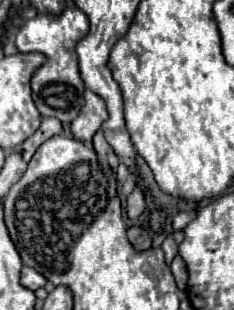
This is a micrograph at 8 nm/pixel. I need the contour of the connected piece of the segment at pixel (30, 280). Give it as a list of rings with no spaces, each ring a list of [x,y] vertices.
[[[22,266],[20,284],[26,286],[26,288],[30,288],[30,290],[38,290],[38,288],[42,288],[46,284],[46,278],[38,270],[34,270],[30,266]]]

